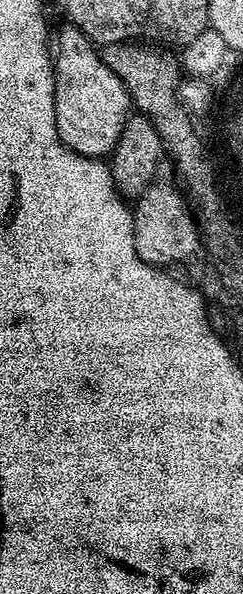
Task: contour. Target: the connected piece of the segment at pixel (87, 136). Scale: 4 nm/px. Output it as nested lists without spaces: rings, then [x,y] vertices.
[[[71,25],[65,27],[60,40],[57,43],[55,40],[54,43],[54,74],[56,77],[54,113],[56,114],[58,137],[61,143],[66,144],[74,153],[91,159],[104,159],[111,156],[118,145],[118,137],[122,137],[124,122],[128,120],[130,114],[130,96],[124,87],[124,82],[104,64],[101,52],[97,50],[92,40],[77,27]]]

